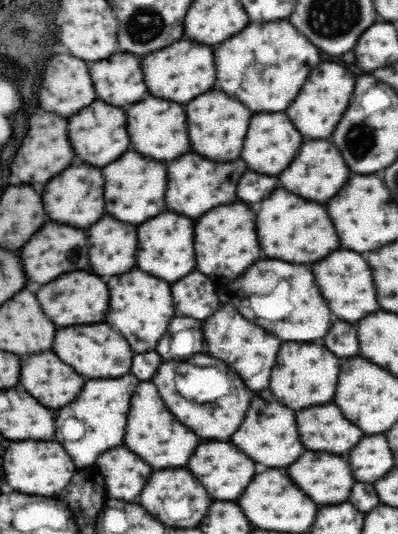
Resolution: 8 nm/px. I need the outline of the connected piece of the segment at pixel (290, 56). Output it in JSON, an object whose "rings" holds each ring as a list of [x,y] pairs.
{"rings":[[[289,22],[251,24],[215,48],[217,88],[239,98],[253,112],[283,112],[301,90],[309,70],[321,62],[321,52]]]}

